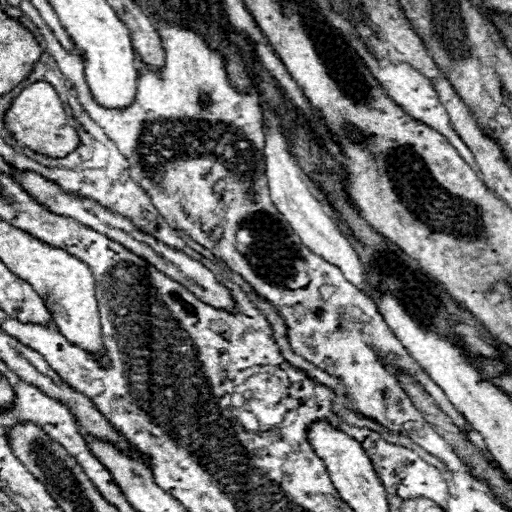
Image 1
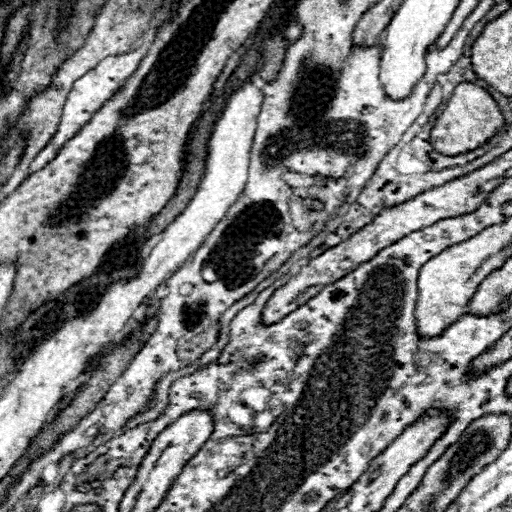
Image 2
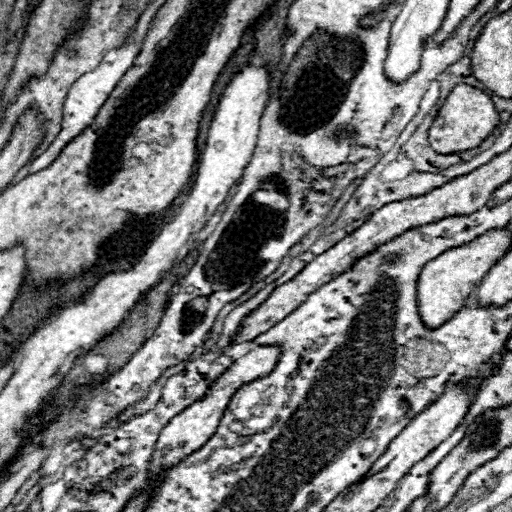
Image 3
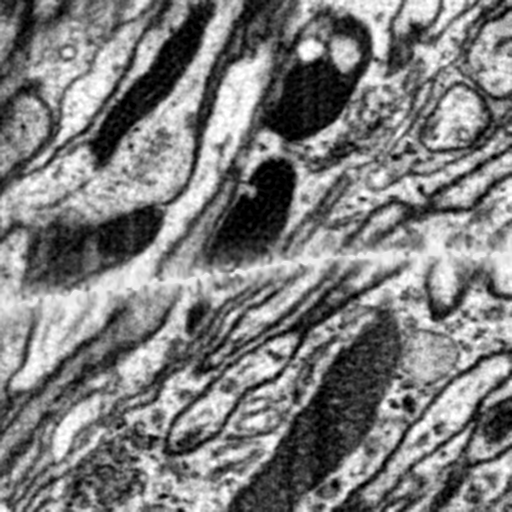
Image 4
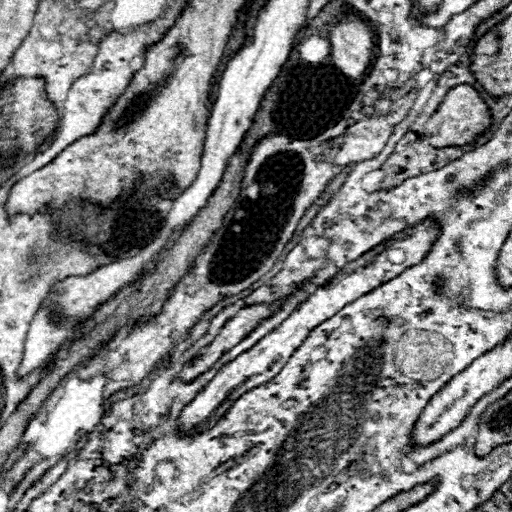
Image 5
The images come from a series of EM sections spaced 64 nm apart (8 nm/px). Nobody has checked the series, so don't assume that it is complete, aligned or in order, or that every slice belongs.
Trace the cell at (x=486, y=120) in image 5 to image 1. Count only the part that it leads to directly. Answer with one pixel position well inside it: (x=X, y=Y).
(x=37, y=119)

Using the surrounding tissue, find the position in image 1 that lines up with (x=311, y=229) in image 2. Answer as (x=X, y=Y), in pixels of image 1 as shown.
(x=200, y=229)

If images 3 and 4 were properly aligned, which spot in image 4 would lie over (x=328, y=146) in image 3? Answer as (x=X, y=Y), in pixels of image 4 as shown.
(x=323, y=146)

